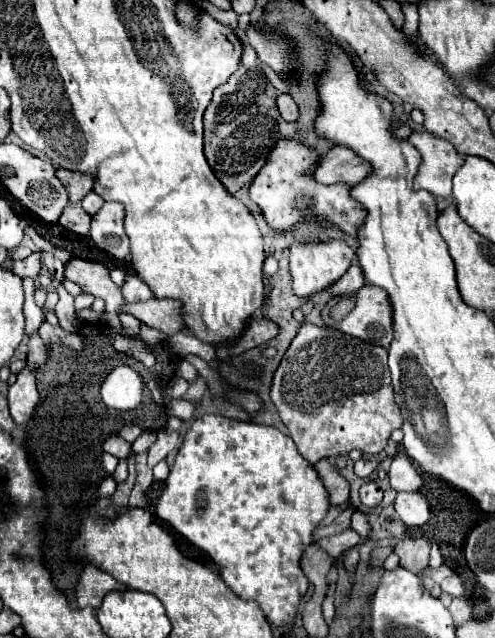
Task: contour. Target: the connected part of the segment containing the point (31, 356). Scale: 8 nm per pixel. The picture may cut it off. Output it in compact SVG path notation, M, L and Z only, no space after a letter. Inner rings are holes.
M32 335L28 341L28 359L26 359L30 369L38 369L40 365L46 363L46 345L38 335Z

